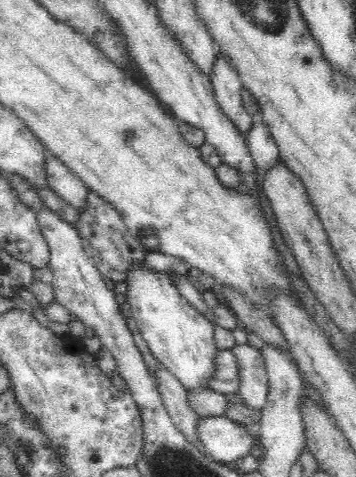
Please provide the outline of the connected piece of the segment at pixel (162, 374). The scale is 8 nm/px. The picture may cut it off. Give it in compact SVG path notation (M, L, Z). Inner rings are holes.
M158 362L158 366L156 366L154 372L156 373L155 383L157 384L157 389L161 394L163 403L172 422L178 430L186 435L186 439L192 445L199 446L199 438L196 434L196 423L200 416L188 404L186 387L160 362Z

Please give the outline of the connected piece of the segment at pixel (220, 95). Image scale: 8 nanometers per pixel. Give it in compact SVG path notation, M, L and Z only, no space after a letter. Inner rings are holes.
M220 54L214 60L212 66L211 80L216 100L219 102L224 114L236 125L236 128L246 135L250 132L255 117L248 114L242 99L240 91L243 89L242 81L238 76L237 70L231 65L229 58L224 58Z

